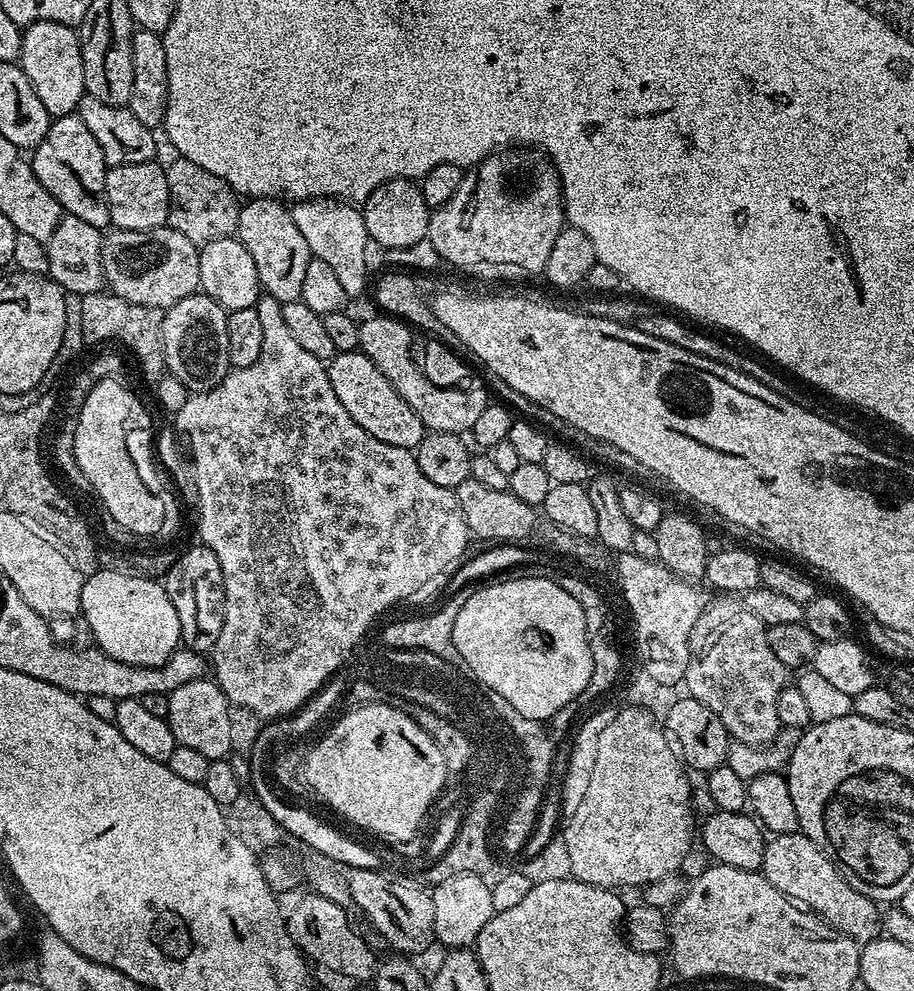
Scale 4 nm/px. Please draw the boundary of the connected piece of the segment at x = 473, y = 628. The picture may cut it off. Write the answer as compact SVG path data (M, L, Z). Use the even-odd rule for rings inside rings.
M521 574L516 576L513 584L500 584L500 588L492 588L488 585L488 592L480 592L480 596L472 596L468 604L464 604L464 612L460 612L460 620L456 620L456 644L460 644L460 652L468 656L468 664L492 684L492 688L497 688L501 701L504 704L514 706L518 714L523 716L548 716L548 712L562 710L571 700L576 700L579 694L585 690L586 684L590 682L592 672L590 627L588 616L585 615L583 606L579 600L571 597L570 594L559 586L559 582L552 576L548 577L524 577Z

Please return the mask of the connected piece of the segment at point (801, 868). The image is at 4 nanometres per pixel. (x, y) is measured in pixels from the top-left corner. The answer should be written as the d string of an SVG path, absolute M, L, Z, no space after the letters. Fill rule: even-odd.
M797 830L792 833L782 833L773 835L764 846L764 866L762 875L767 878L773 886L777 888L782 895L787 896L789 900L796 901L809 912L815 912L820 919L824 920L832 927L837 928L842 934L846 934L851 940L863 946L872 940L879 940L882 936L882 908L875 900L866 898L858 894L846 882L844 875L836 869L834 862L810 838L806 838L804 833Z

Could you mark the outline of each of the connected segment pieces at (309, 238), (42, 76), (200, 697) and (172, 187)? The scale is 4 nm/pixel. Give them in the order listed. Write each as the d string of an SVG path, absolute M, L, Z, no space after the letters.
M329 198L326 200L298 200L291 205L294 226L306 238L306 246L315 259L328 263L334 269L334 275L350 298L356 298L364 292L368 284L370 270L366 266L366 242L368 231L363 211L351 203Z
M43 20L37 24L27 25L23 29L23 34L18 63L26 78L30 78L34 94L38 94L42 106L46 106L49 117L73 115L86 95L79 31L71 24Z
M215 679L191 680L186 686L168 693L168 725L177 744L191 746L193 750L206 754L208 760L222 760L229 755L230 748L230 712L233 705L226 693L216 685Z
M183 158L173 161L173 164L169 163L166 168L166 182L172 199L168 204L167 227L178 230L178 234L186 234L186 238L190 238L190 242L197 246L233 235L238 226L241 206L236 191L226 182L222 182L222 178L210 174L210 170L194 166L194 162Z

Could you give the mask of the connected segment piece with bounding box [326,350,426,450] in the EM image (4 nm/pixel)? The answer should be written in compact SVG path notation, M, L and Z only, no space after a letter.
M337 352L327 361L326 367L330 386L334 386L334 394L338 394L338 402L346 406L346 414L350 414L350 418L354 418L354 422L358 422L366 434L374 434L378 442L413 450L424 440L426 429L422 418L418 418L418 414L406 406L398 390L386 382L382 370L378 370L378 366L374 366L364 352Z

